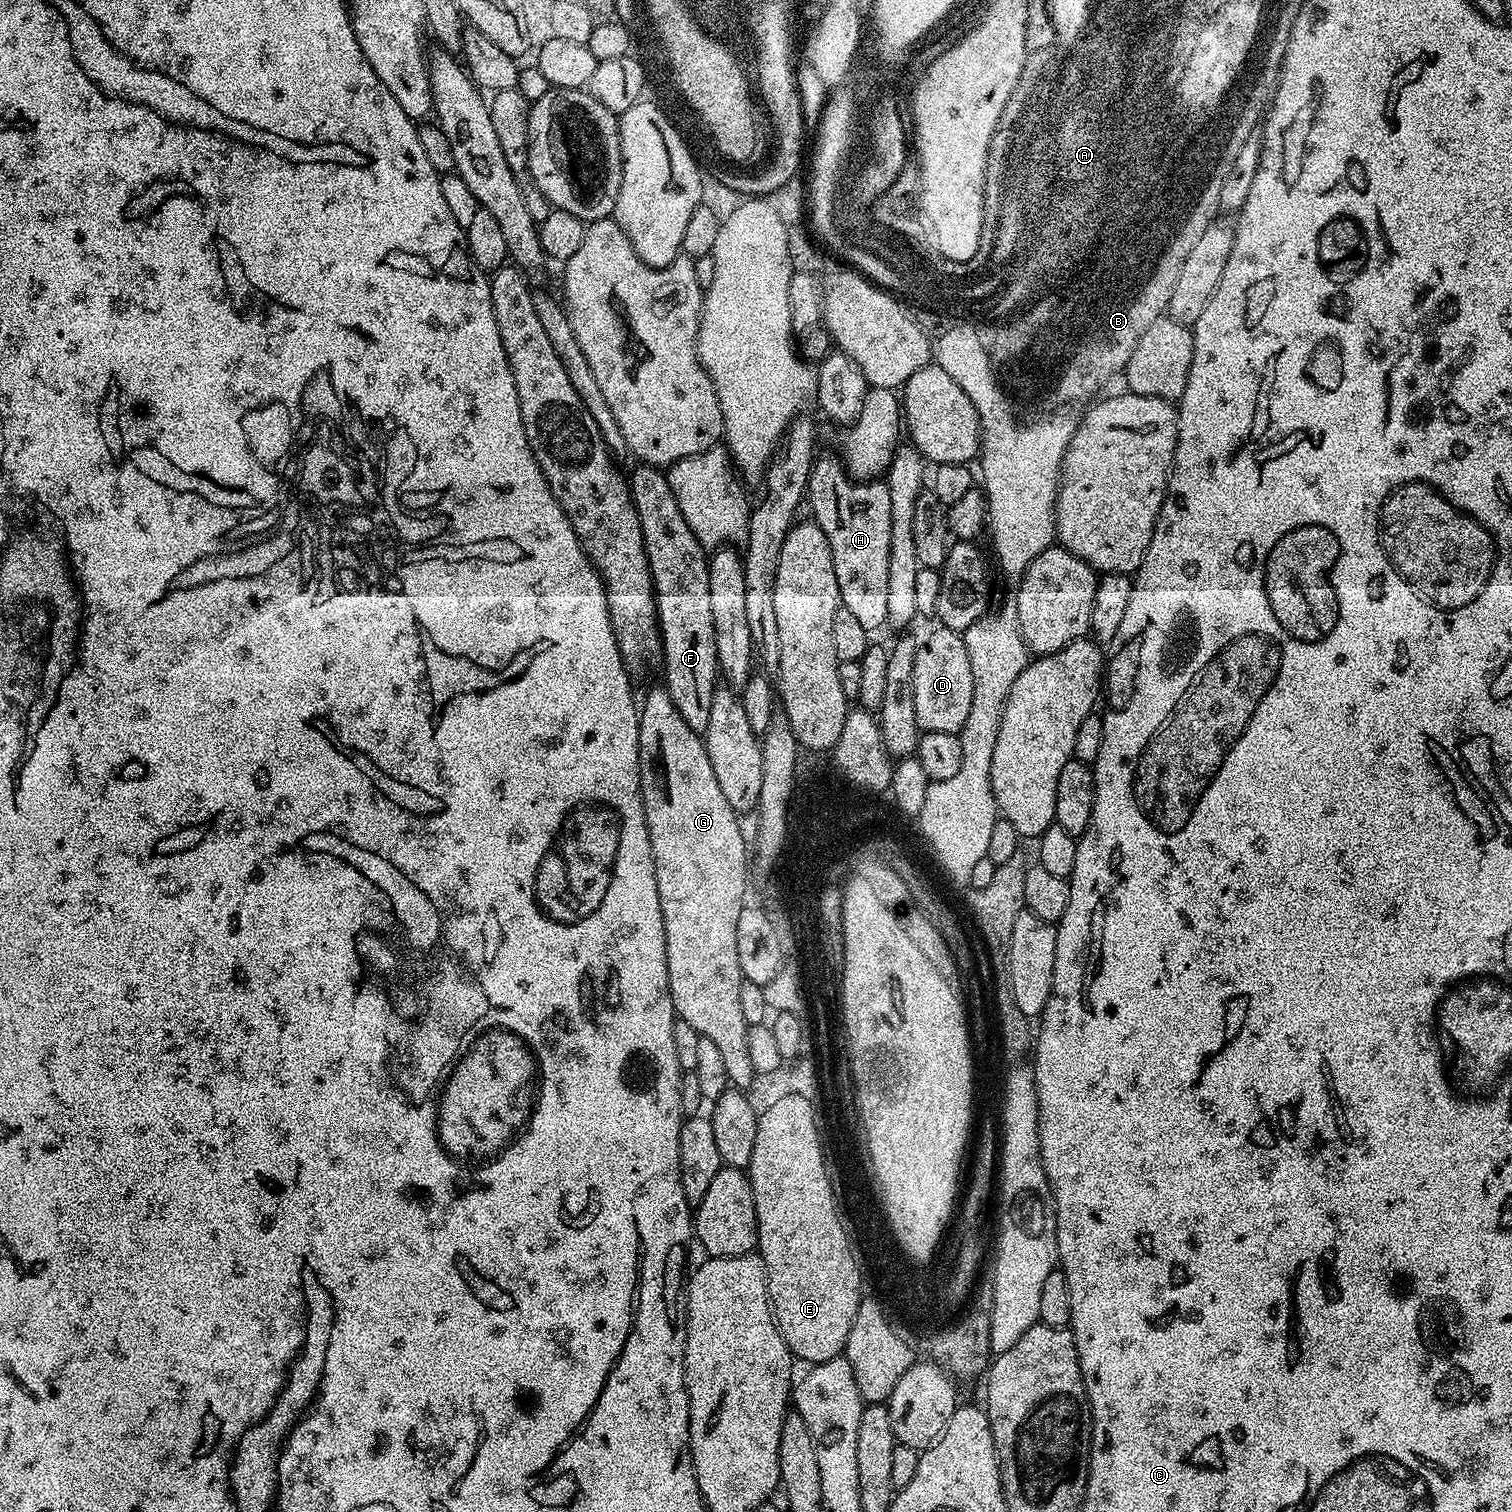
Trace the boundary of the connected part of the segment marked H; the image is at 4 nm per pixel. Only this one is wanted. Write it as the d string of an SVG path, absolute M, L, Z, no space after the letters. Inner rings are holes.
M821 455L813 463L808 479L807 507L812 507L811 519L826 534L830 542L830 554L834 562L834 574L838 578L840 602L843 608L854 614L855 620L866 626L869 634L876 634L888 623L886 604L890 583L890 490L883 479L857 480L853 478L839 455Z

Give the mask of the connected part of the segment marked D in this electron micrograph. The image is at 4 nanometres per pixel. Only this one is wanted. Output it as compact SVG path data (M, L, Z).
M937 627L937 632L928 636L928 641L921 643L916 650L914 662L914 710L918 714L918 726L924 732L959 733L960 727L970 715L970 702L974 694L974 674L970 670L970 654L961 633L949 628Z

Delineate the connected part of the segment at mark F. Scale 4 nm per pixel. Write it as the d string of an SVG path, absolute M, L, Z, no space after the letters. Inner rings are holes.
M641 463L640 468L630 472L630 491L636 513L642 526L642 538L648 555L648 565L652 574L652 588L656 591L656 614L662 641L662 665L664 664L663 687L667 688L678 714L682 714L690 730L703 734L710 722L710 704L718 687L718 665L714 646L714 613L710 610L710 570L709 553L694 538L694 530L686 524L682 510L678 510L678 498L670 490L667 471L655 464Z

